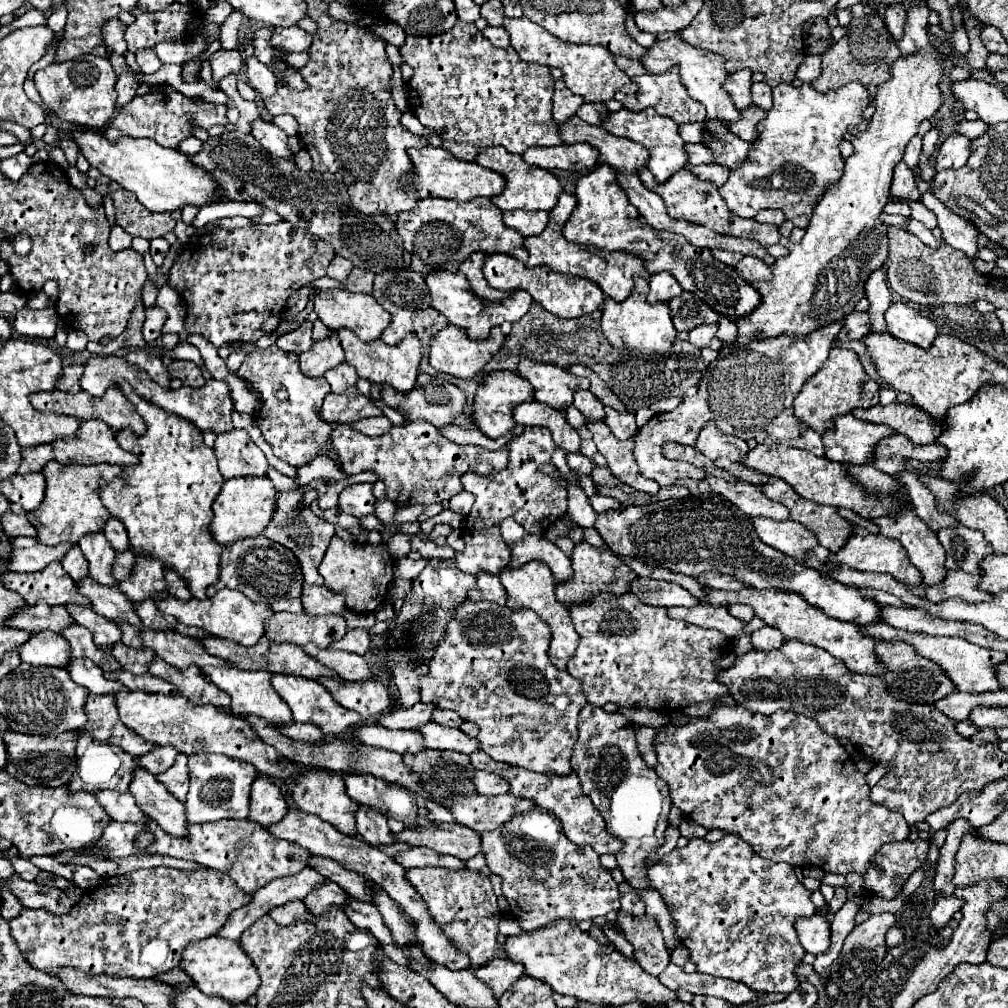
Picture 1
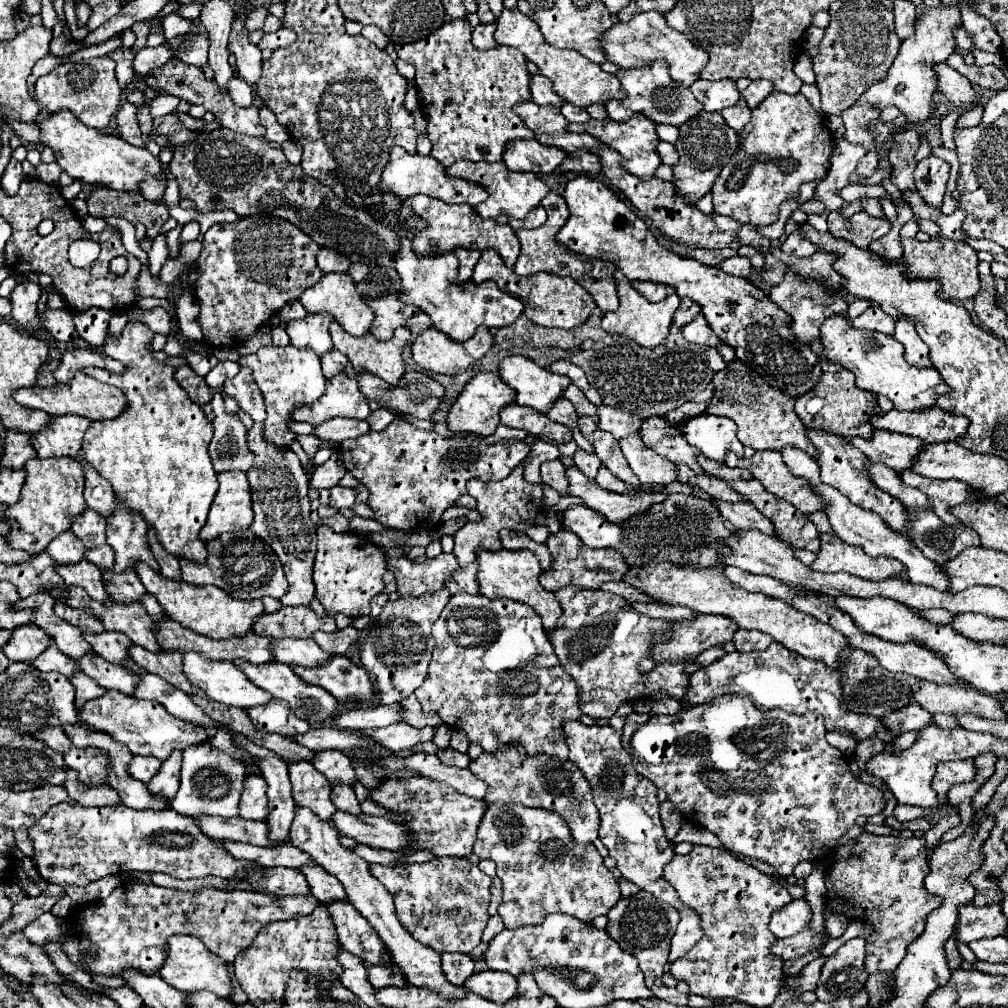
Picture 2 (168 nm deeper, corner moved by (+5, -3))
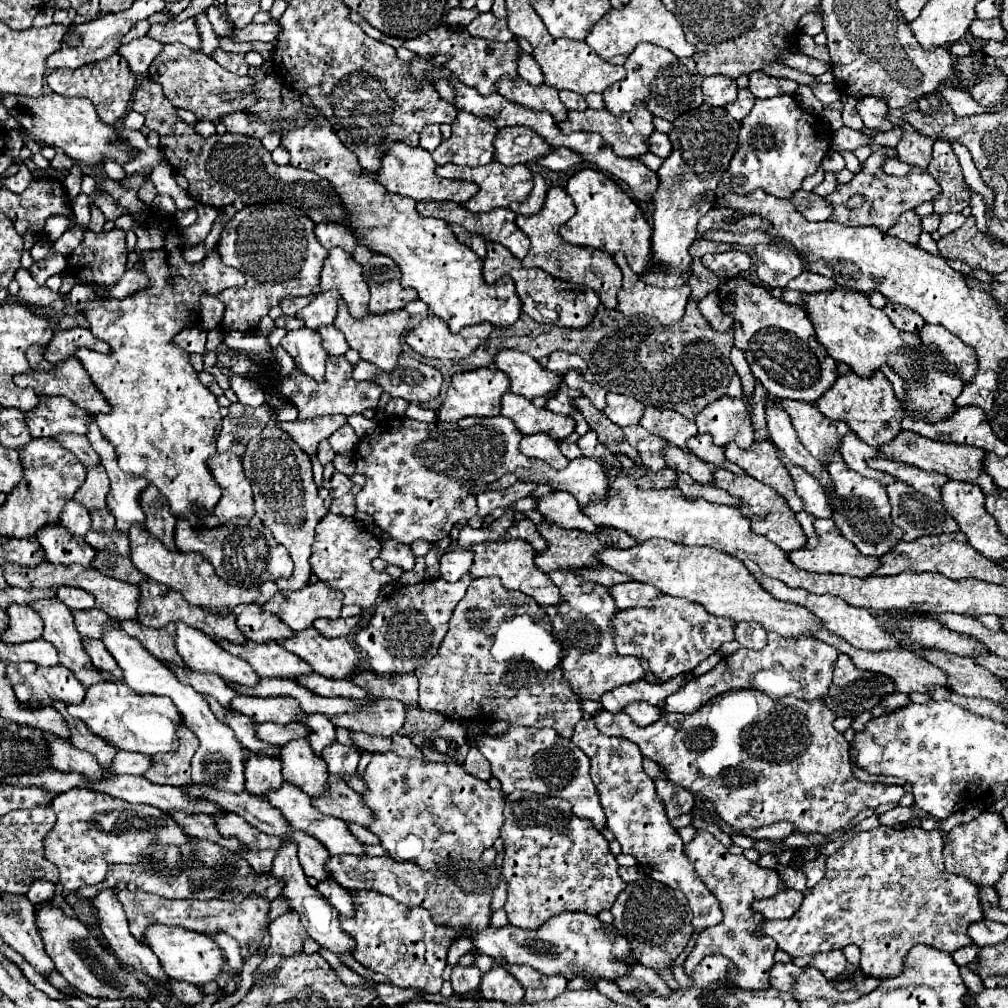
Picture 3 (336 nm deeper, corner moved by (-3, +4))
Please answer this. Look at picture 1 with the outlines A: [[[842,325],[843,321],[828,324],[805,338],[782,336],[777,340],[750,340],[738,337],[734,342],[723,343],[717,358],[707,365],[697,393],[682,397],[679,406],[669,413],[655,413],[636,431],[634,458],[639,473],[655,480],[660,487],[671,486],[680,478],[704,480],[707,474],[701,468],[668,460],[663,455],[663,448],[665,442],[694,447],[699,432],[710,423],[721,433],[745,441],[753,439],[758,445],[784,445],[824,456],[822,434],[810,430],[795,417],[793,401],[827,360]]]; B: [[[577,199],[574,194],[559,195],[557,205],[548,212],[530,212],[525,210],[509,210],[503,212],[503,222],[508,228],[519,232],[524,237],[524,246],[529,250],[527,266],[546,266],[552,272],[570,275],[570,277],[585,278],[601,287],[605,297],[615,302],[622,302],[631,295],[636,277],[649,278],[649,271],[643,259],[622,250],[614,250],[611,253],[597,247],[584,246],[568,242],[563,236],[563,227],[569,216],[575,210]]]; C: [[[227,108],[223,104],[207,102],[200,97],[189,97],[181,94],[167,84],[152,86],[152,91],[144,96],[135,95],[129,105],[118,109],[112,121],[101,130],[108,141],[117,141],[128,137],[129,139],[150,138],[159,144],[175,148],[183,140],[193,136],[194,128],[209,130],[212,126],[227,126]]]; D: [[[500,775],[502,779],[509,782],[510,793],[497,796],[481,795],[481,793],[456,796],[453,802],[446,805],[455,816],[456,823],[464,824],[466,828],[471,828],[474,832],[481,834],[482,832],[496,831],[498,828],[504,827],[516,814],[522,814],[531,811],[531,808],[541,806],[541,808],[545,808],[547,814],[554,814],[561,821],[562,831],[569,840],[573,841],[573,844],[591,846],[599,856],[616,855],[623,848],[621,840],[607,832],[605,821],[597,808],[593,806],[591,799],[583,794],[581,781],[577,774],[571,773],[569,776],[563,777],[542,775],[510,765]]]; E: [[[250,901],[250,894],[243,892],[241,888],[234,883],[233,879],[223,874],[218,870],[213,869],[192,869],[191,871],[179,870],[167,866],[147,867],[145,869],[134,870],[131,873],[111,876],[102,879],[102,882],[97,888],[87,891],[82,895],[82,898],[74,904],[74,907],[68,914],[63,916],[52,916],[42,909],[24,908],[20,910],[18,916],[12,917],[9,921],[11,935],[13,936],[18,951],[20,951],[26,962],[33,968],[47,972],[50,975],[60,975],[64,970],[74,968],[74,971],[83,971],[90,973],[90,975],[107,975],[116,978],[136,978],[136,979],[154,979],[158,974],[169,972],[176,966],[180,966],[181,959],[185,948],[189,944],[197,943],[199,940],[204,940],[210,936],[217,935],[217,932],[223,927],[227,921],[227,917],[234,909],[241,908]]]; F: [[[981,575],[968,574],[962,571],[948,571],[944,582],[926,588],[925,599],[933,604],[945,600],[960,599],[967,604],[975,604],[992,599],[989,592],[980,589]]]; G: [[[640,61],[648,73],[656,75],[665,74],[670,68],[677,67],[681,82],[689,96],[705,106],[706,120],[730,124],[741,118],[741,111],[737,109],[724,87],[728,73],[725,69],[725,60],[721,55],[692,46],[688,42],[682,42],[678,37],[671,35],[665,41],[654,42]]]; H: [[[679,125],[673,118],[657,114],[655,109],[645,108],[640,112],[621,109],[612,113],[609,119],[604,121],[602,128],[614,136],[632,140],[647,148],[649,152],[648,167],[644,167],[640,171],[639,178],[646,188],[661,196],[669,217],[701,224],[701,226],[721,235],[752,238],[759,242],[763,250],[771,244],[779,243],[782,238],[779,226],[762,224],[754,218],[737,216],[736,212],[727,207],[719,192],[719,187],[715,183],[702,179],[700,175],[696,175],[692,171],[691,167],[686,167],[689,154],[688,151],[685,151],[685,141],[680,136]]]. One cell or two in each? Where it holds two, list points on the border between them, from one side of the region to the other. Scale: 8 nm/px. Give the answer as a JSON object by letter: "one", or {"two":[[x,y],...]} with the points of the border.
{"A":"one","B":{"two":[[548,213],[544,230],[536,235],[524,237]]},"C":"one","D":{"two":[[509,793],[528,797],[536,805]]},"E":"one","F":"one","G":"one","H":{"two":[[648,167],[648,170],[658,182],[664,181],[675,171],[685,167]]}}

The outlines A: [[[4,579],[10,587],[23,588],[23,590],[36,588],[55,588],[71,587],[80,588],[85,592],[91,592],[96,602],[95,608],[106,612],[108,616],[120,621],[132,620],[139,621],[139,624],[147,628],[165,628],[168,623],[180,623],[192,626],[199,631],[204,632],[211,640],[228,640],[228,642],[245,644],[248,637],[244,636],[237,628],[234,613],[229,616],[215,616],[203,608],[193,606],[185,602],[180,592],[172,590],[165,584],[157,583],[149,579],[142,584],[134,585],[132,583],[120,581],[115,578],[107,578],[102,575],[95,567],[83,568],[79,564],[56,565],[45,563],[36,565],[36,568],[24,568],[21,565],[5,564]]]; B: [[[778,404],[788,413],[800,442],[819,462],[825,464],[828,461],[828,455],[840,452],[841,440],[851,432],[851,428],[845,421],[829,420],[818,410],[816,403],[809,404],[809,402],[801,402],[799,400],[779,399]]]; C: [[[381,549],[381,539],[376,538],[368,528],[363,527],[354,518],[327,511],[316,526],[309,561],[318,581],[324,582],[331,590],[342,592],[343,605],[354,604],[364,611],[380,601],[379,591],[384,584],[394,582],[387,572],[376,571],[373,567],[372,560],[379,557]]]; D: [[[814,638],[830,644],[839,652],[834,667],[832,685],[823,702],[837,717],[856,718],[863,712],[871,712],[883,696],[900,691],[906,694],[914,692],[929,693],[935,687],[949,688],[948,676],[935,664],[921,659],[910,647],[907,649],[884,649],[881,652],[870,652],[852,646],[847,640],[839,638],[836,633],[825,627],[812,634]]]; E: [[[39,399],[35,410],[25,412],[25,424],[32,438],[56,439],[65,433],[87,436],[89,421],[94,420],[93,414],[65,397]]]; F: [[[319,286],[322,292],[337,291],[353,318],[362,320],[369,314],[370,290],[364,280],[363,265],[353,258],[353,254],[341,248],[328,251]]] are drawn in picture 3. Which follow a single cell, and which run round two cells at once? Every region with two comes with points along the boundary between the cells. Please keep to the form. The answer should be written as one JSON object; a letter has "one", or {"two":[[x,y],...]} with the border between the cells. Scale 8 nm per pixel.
{"A":{"two":[[138,585],[140,597],[136,611],[139,620]]},"B":"one","C":"one","D":{"two":[[839,653],[844,653],[860,670],[876,671],[887,675],[895,684],[897,690]]},"E":"one","F":"one"}

